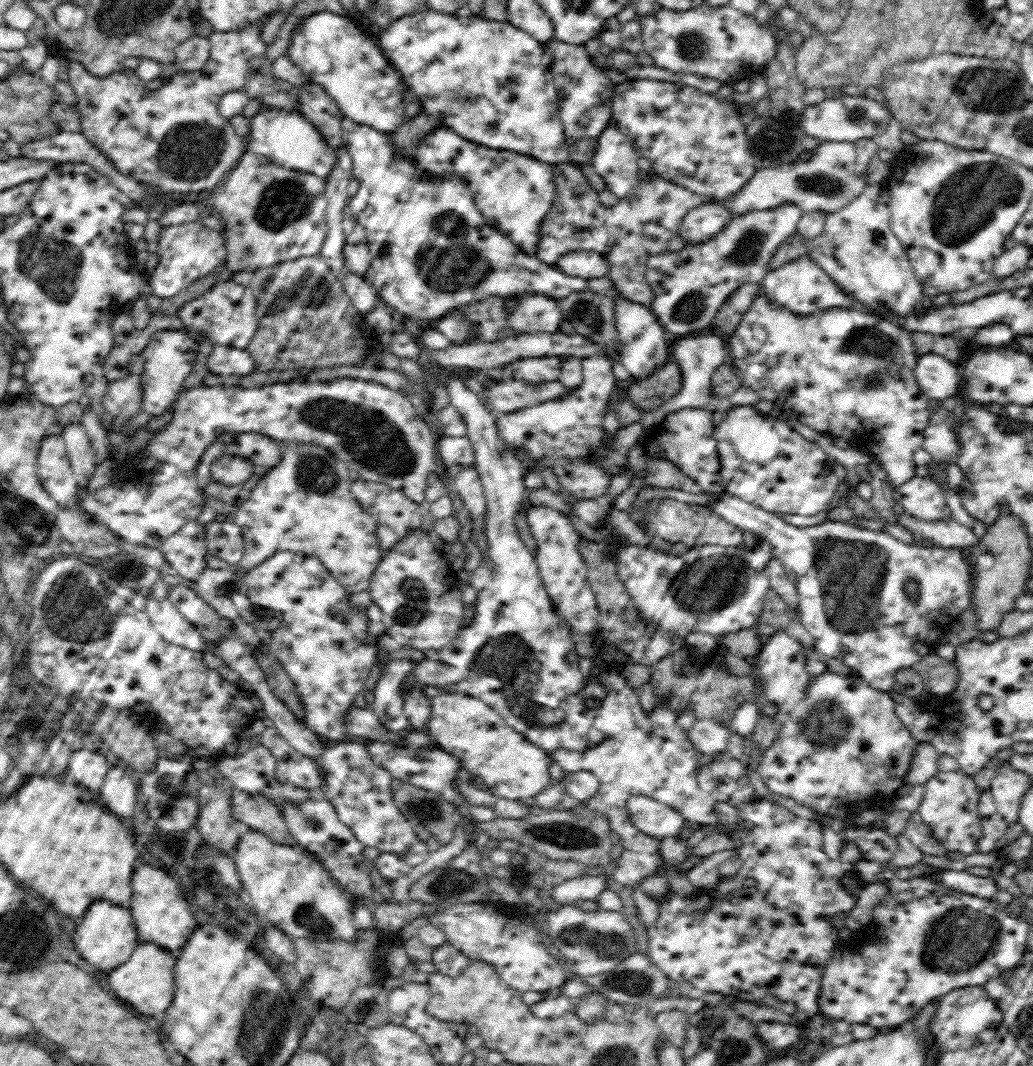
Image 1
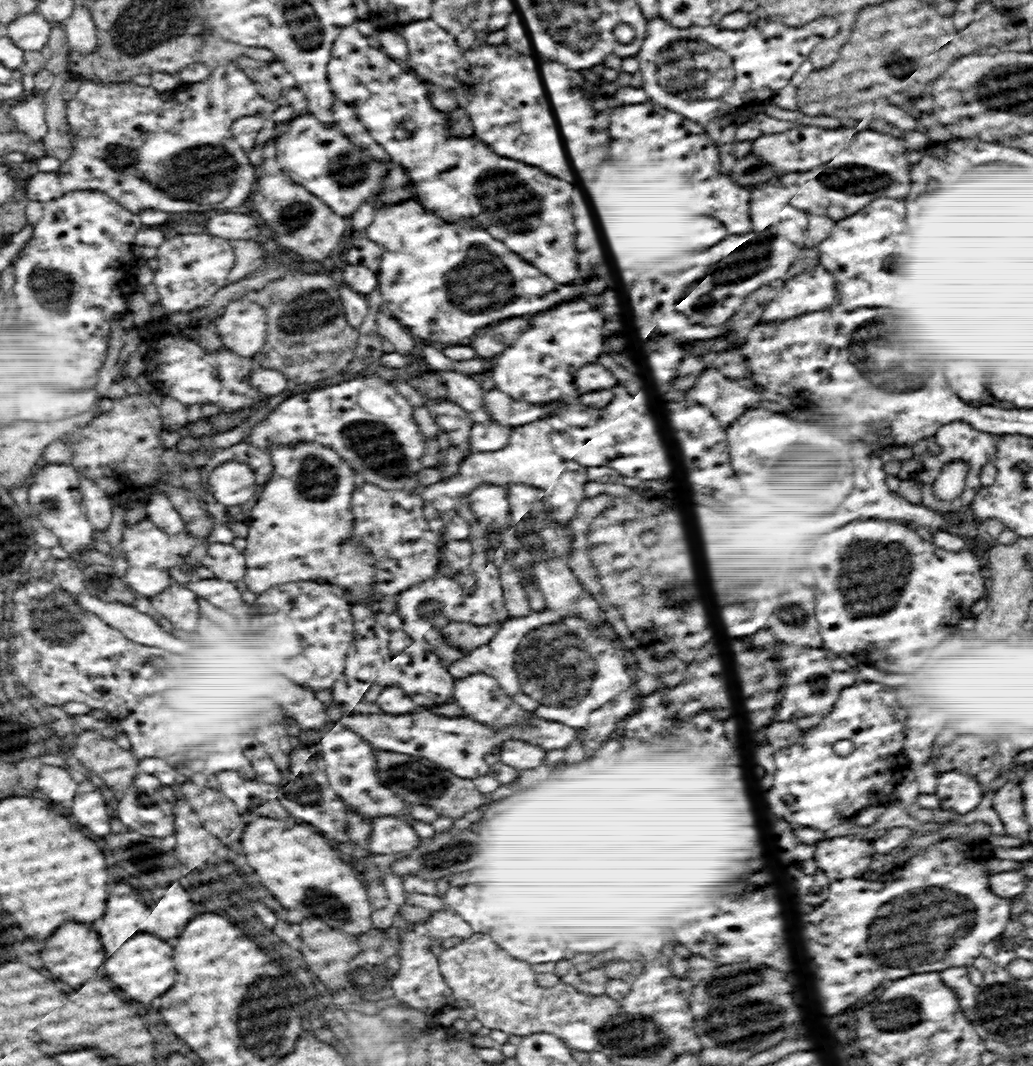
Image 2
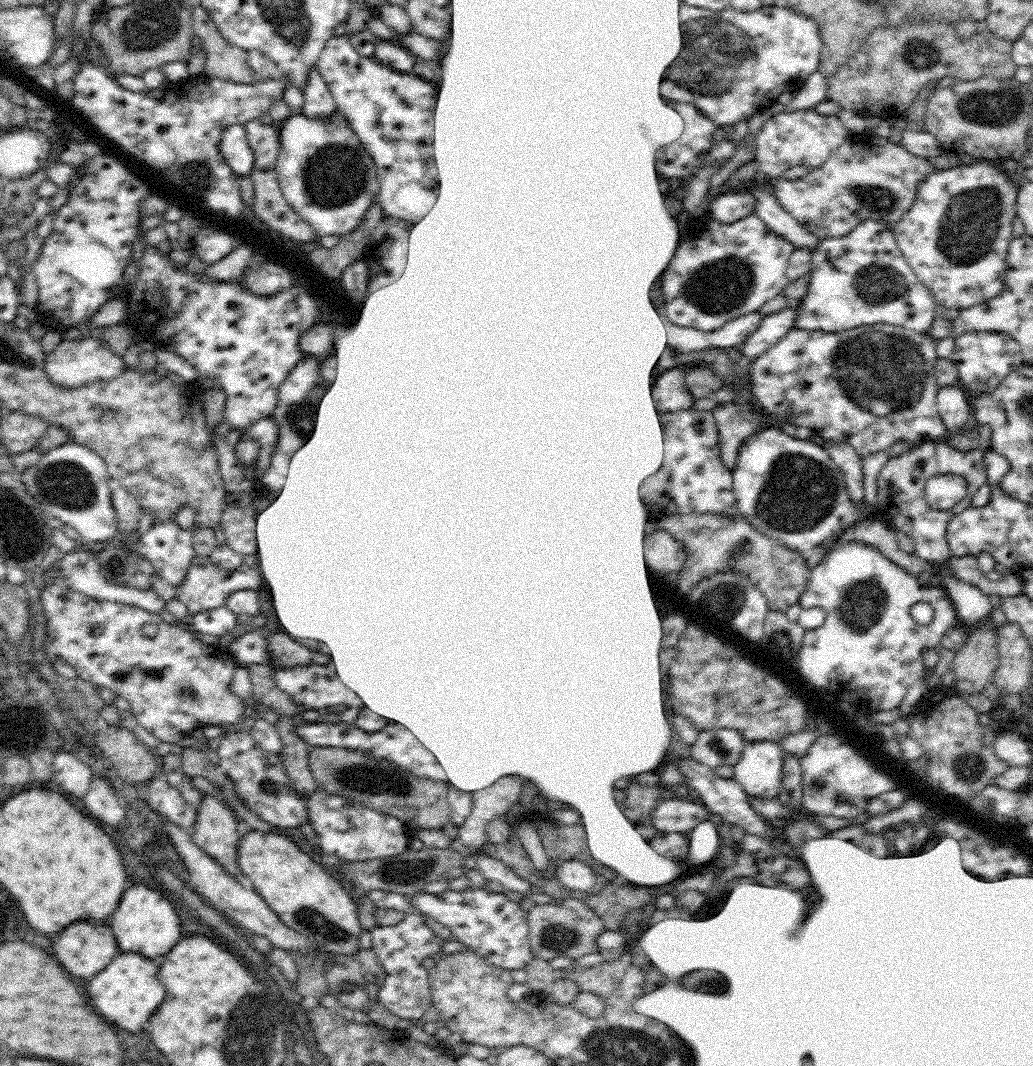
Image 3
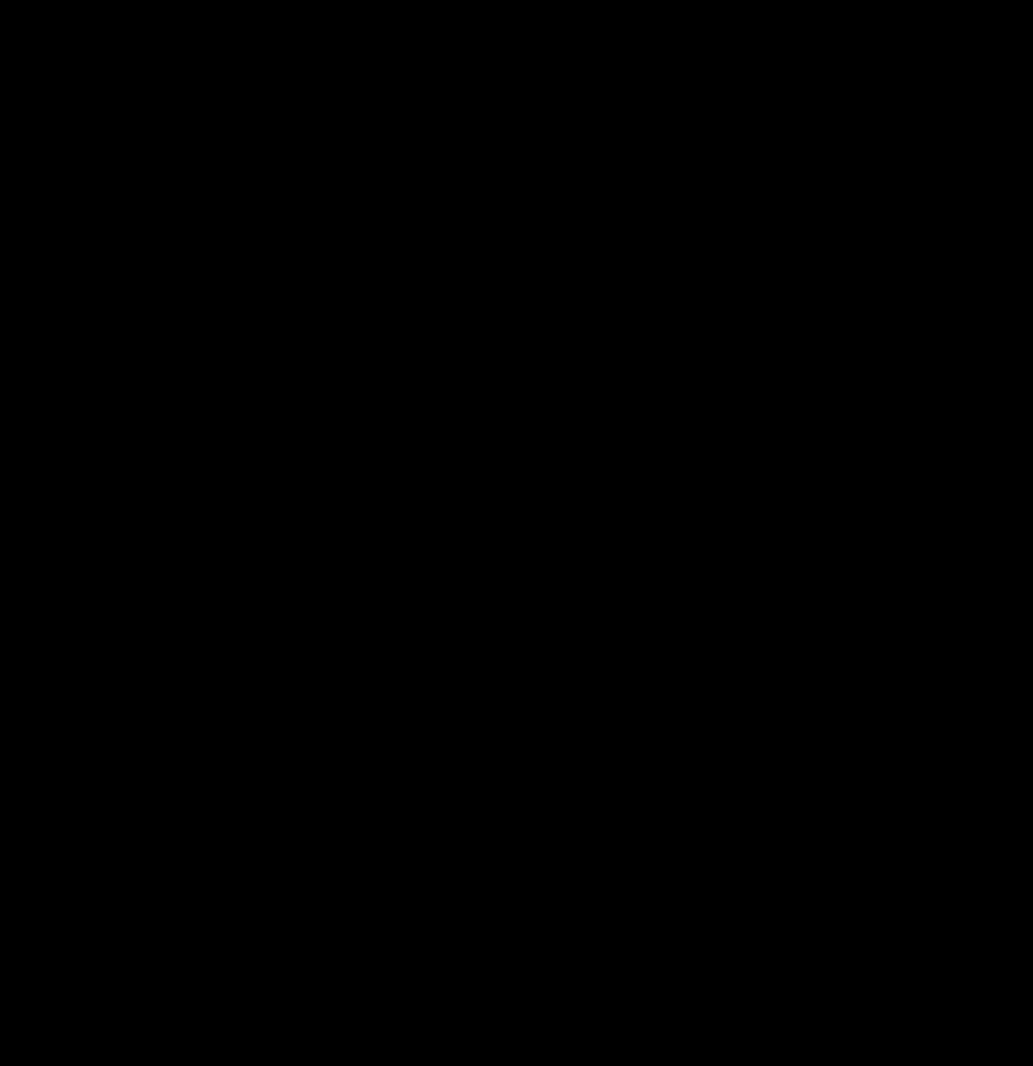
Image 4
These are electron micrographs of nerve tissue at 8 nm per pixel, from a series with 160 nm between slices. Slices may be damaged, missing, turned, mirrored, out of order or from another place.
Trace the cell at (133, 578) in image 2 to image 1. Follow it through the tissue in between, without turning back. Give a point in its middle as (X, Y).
(375, 430)

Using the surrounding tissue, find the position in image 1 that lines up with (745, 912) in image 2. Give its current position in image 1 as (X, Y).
(723, 941)

